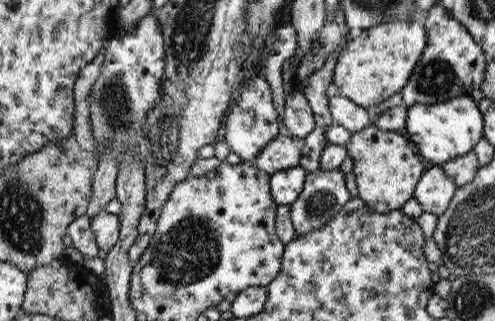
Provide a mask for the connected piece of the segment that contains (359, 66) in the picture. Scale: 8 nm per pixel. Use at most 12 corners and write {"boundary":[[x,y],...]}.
{"boundary":[[419,16],[364,29],[333,88],[372,110],[408,85],[427,45]]}

